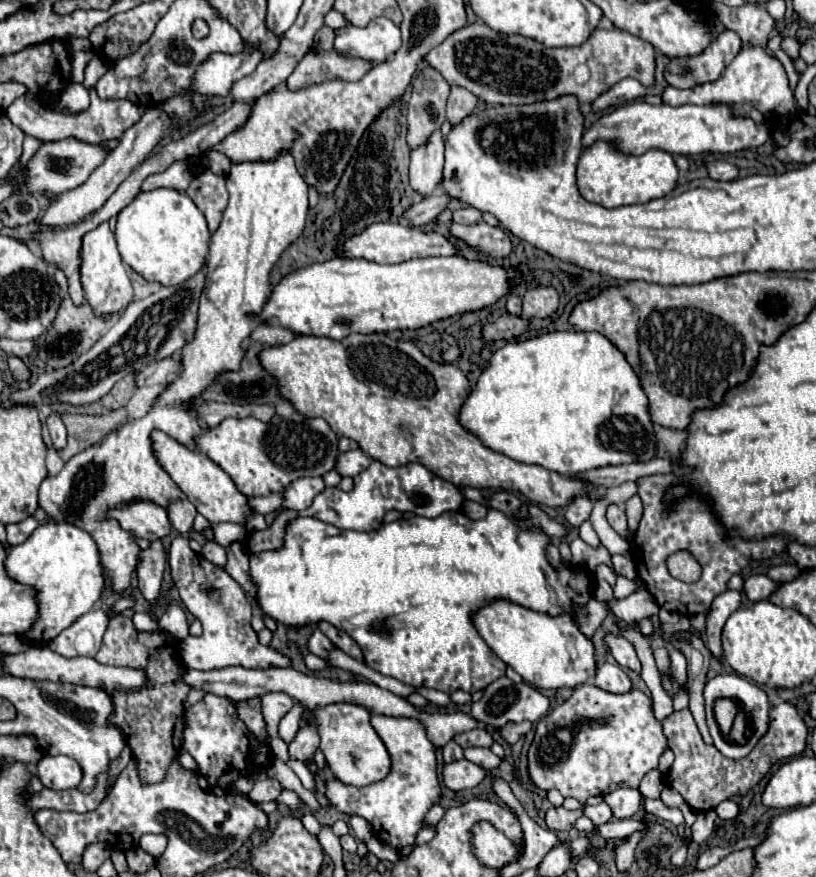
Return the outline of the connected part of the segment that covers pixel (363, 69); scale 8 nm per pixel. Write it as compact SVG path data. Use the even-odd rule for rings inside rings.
M315 50L297 64L293 74L287 78L289 90L301 90L311 84L321 84L323 80L361 80L369 70L371 62L359 58L345 58L333 50Z

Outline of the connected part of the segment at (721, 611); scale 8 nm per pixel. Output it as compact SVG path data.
M729 590L731 594L721 594L713 600L711 604L711 612L709 612L709 618L707 618L707 632L705 632L705 638L707 638L707 646L711 650L711 654L721 660L721 630L723 630L723 624L725 620L739 608L741 604L741 594L737 590Z

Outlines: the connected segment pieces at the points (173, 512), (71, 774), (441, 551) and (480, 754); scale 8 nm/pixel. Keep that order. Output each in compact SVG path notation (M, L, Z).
M175 500L167 504L167 516L171 520L171 526L179 532L189 532L193 528L195 514L197 514L195 506L187 500Z
M43 756L37 764L37 776L47 788L69 790L79 786L83 772L79 762L69 756Z
M489 510L489 514L483 518L483 520L471 520L467 518L463 512L445 512L437 518L421 518L421 516L415 516L411 520L397 520L397 522L389 522L389 524L383 524L379 530L373 530L373 532L351 532L347 530L345 534L331 526L331 524L325 524L321 520L315 520L315 518L293 518L287 522L285 526L285 540L283 540L283 546L279 550L265 550L265 552L259 552L259 554L251 554L249 556L249 574L251 574L251 580L253 584L257 586L257 594L255 594L255 602L259 604L261 612L269 618L273 618L275 622L281 622L289 628L303 628L307 624L319 624L319 622L329 622L333 624L335 628L339 630L345 630L363 650L363 656L365 656L365 664L377 672L381 672L383 676L393 676L405 684L411 684L411 686L427 686L427 688L437 688L437 690L443 690L447 694L455 692L455 690L465 690L465 692L477 692L477 690L483 690L487 688L491 682L495 682L499 676L505 674L505 662L501 658L497 658L497 662L493 662L493 654L491 650L487 648L485 640L477 634L473 622L471 622L471 616L489 600L495 600L495 598L505 598L505 600L511 600L515 604L521 604L525 608L531 608L531 610L537 610L537 612L547 612L547 614L561 614L561 612L569 612L573 614L575 608L579 604L585 604L589 600L589 590L585 588L591 588L589 580L585 580L585 576L579 576L579 580L575 580L575 574L569 572L569 588L567 588L567 582L549 566L547 558L545 558L545 544L549 542L547 534L533 528L533 530L521 530L517 526L517 522L509 516L505 516L503 512L499 510Z
M465 748L465 758L473 764L483 766L485 770L493 770L501 764L501 758L497 758L489 748Z

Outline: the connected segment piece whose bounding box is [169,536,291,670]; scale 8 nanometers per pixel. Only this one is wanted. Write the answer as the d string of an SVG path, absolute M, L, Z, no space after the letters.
M177 536L169 548L169 566L173 584L179 590L179 596L187 610L201 622L203 634L199 638L183 638L179 644L179 654L187 668L195 670L213 670L227 666L243 668L289 668L291 660L263 646L257 640L257 632L251 628L251 600L243 588L225 572L223 566L215 566L201 554L195 554L189 548L189 540Z

